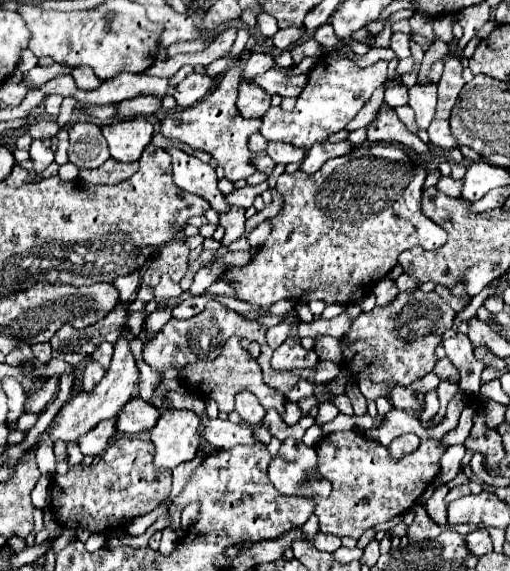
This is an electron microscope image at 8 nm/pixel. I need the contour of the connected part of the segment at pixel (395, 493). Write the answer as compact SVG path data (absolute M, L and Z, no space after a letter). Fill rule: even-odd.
M339 431L339 433L325 435L317 443L315 451L319 457L317 459L319 475L325 477L333 485L331 495L327 499L315 499L315 515L319 517L321 531L333 533L339 537L349 535L349 537L359 539L363 535L363 531L367 531L369 527L385 523L385 521L397 517L399 513L403 515L413 507L413 503L421 497L421 493L437 479L437 475L441 471L439 459L447 451L447 445L443 443L443 439L425 439L419 443L419 447L413 453L405 455L403 459L393 459L389 453L389 447L385 447L373 439L361 437L355 431Z

